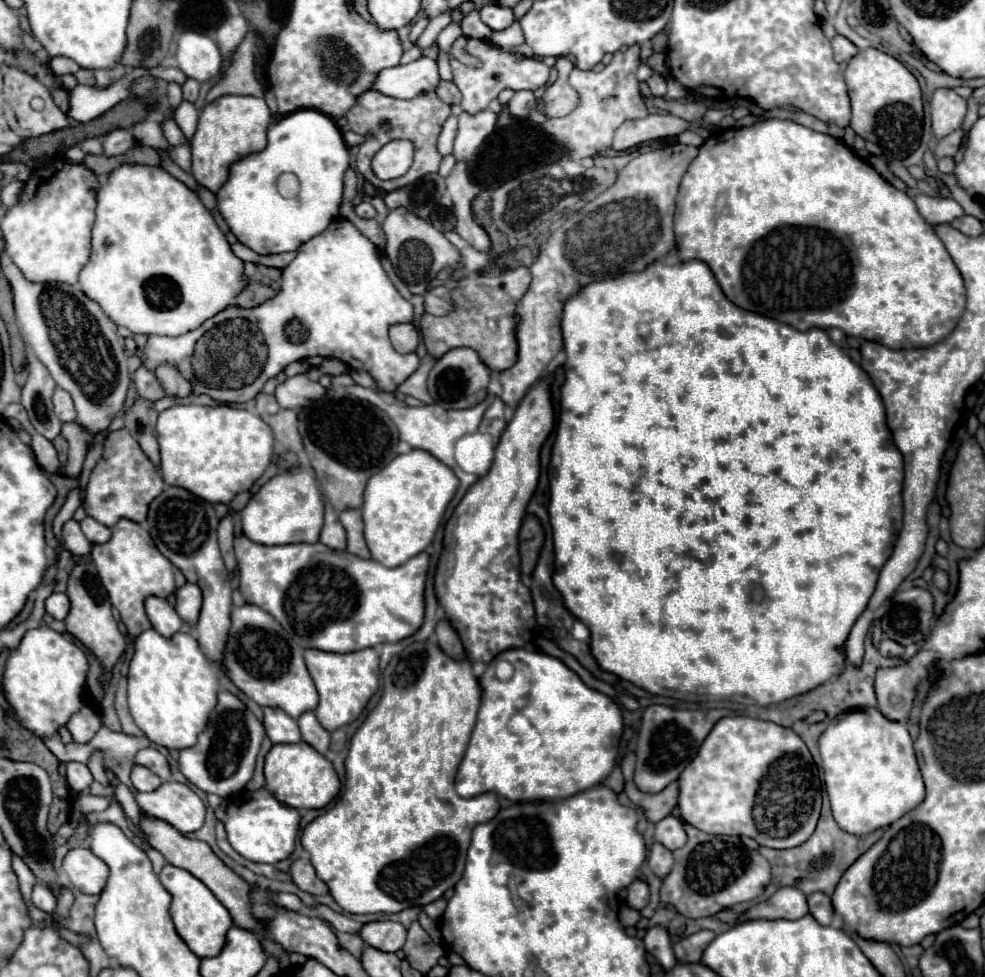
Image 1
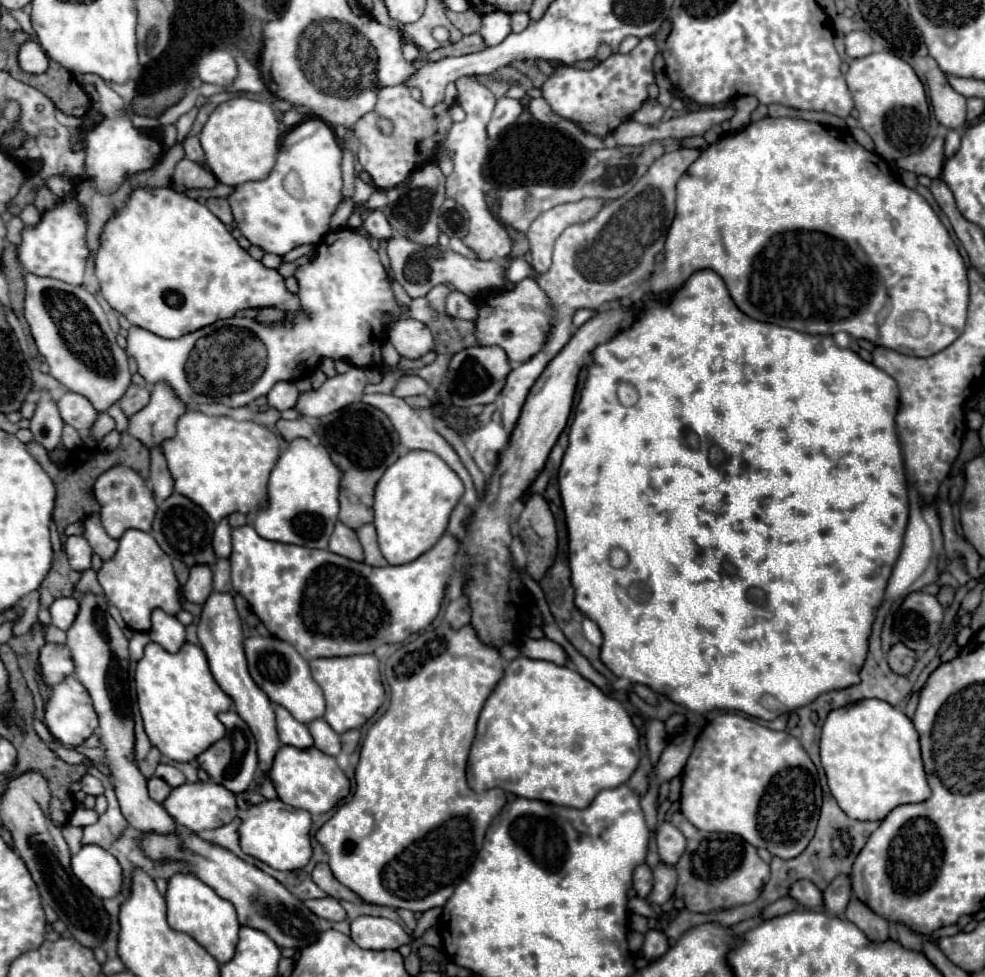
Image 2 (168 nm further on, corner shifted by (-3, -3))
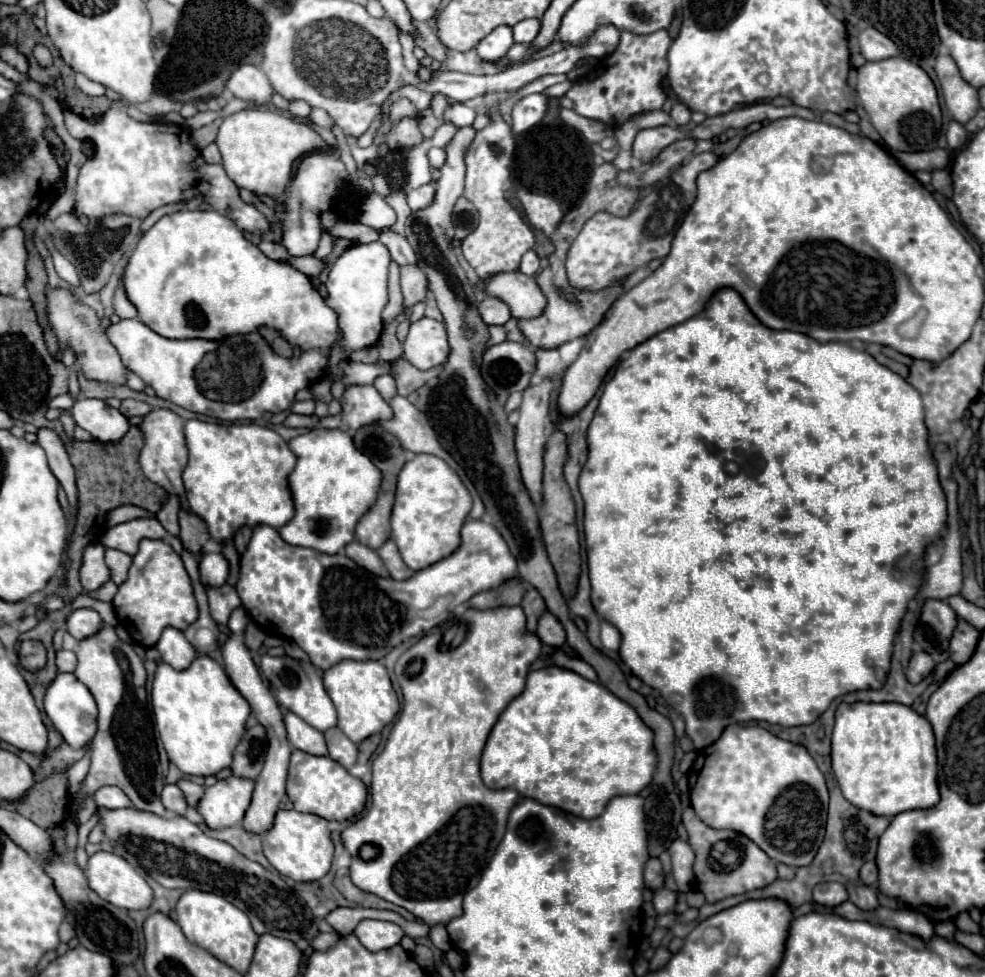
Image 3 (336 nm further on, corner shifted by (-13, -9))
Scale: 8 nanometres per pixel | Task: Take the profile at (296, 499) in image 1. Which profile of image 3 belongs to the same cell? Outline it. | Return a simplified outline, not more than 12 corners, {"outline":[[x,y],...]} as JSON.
{"outline":[[338,428],[288,446],[288,544],[338,554],[382,472]]}

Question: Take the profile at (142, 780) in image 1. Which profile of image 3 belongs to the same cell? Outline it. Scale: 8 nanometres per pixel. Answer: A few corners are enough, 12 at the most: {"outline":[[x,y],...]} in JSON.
{"outline":[[166,784],[162,804],[180,816],[188,808],[182,790]]}

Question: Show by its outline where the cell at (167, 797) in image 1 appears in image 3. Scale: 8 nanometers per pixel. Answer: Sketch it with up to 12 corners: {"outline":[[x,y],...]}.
{"outline":[[228,776],[196,810],[210,828],[240,826],[254,780]]}

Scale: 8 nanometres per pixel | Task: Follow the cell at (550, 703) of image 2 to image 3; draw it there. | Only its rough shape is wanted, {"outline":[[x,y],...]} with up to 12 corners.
{"outline":[[572,670],[528,674],[488,788],[596,818],[650,784],[652,730]]}

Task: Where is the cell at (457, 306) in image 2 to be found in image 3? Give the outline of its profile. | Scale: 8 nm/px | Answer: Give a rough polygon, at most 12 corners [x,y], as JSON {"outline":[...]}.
{"outline":[[496,296],[480,302],[486,324],[506,324],[512,318],[508,304]]}

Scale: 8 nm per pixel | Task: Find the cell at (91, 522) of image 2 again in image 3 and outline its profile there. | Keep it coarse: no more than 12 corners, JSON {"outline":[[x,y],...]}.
{"outline":[[106,550],[112,582],[120,586],[128,578],[132,556]]}

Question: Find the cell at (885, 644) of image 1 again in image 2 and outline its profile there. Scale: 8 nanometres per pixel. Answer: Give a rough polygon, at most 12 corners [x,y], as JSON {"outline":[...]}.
{"outline":[[894,644],[888,664],[896,674],[908,674],[916,652],[904,644]]}

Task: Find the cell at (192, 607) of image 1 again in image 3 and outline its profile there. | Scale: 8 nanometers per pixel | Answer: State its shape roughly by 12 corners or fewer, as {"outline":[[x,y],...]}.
{"outline":[[222,552],[200,558],[200,580],[222,586],[230,564]]}

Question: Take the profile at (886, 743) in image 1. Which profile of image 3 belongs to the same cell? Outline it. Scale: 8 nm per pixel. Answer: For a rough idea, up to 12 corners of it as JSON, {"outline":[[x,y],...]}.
{"outline":[[842,702],[832,770],[876,816],[938,804],[930,722]]}

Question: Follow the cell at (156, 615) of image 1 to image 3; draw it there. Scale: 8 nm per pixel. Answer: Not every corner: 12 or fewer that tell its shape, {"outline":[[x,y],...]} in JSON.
{"outline":[[176,628],[156,644],[160,660],[186,670],[196,650]]}

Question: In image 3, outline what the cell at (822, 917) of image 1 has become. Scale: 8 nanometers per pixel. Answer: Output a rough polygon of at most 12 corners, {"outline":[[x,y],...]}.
{"outline":[[868,860],[860,868],[862,884],[878,882],[876,860]]}

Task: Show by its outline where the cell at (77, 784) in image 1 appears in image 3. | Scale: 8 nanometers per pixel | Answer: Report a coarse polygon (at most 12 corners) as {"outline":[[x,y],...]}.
{"outline":[[118,786],[96,790],[96,804],[104,808],[128,808],[130,798]]}

